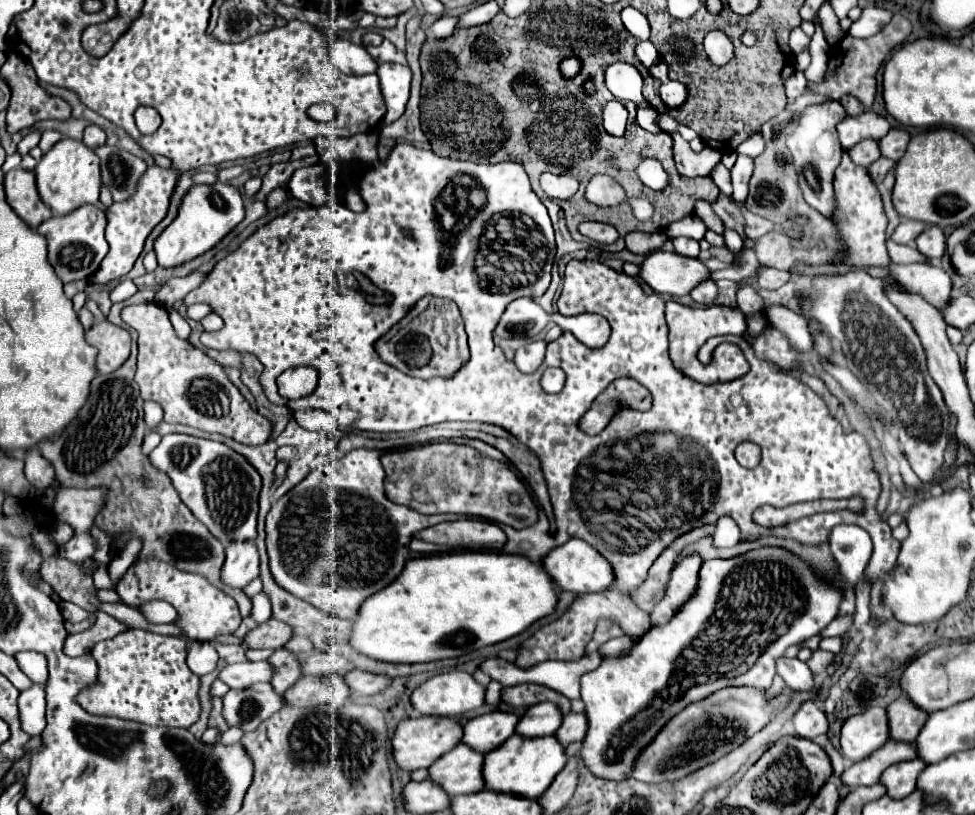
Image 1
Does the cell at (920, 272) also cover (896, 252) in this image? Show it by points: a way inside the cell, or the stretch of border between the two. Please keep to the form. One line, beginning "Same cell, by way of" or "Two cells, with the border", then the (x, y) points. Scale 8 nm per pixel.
Two cells, with the border (891, 262), (898, 264), (911, 264), (929, 261)

